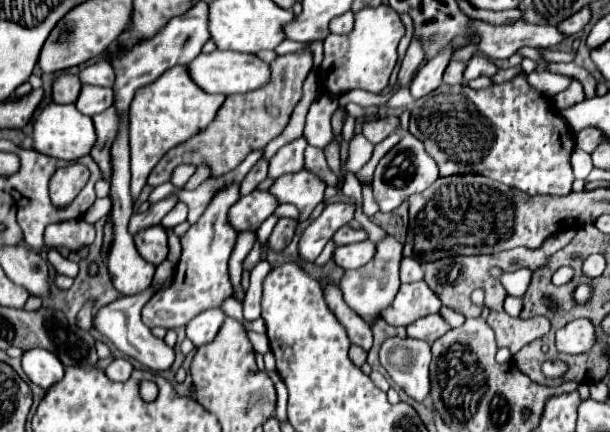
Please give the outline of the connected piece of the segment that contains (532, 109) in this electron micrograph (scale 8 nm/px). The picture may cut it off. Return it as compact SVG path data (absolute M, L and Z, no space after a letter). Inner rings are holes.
M525 75L479 91L467 85L441 85L437 91L415 101L411 109L409 131L425 143L427 153L439 165L441 177L479 173L527 195L567 195L575 179L569 165L569 155L575 147L575 135L561 121L555 107L549 107L549 99L527 85Z

